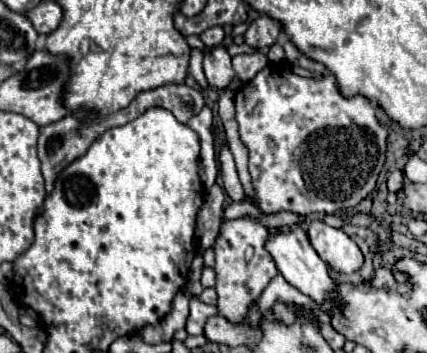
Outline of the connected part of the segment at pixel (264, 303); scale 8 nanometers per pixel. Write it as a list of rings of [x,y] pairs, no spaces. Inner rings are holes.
[[[277,274],[277,276],[269,282],[269,286],[263,290],[263,294],[259,296],[259,308],[261,308],[261,312],[267,312],[277,300],[303,304],[305,308],[317,308],[317,304],[315,304],[309,296],[299,294],[299,290],[295,290],[281,274]]]

